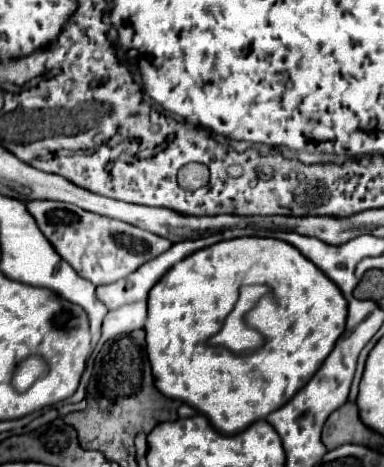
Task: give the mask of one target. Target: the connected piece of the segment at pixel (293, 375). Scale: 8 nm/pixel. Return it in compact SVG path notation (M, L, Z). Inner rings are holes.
M233 238L213 244L175 264L175 268L171 268L171 272L167 272L167 276L163 276L163 280L159 280L149 292L145 332L155 386L167 398L197 406L197 410L205 414L219 432L235 434L287 404L297 390L311 380L333 350L335 340L343 334L345 320L347 300L339 286L323 276L323 272L295 246L277 238ZM253 284L269 286L267 296L261 296L255 308L245 314L245 322L263 336L263 346L249 354L235 354L223 346L209 346L209 338L221 330L223 320L233 310L239 288Z

